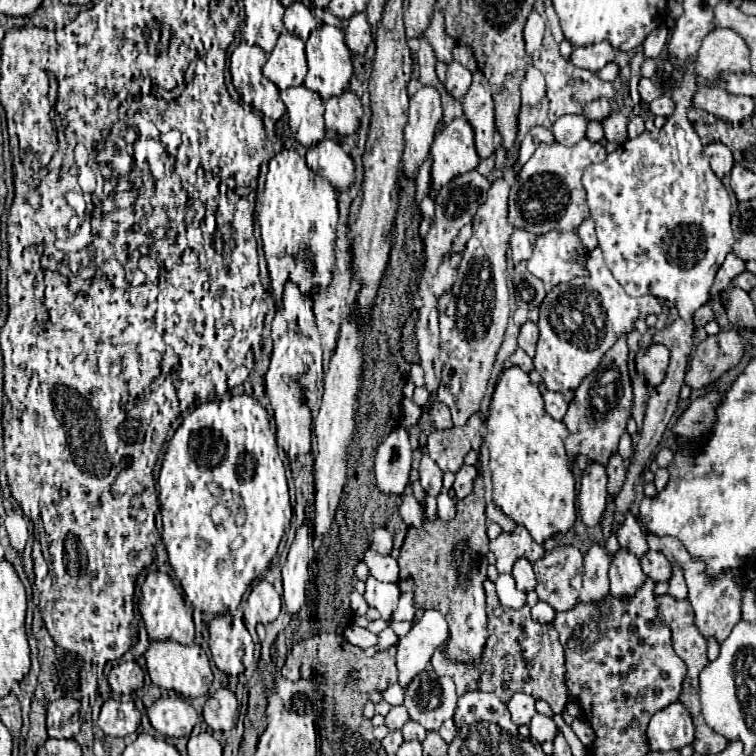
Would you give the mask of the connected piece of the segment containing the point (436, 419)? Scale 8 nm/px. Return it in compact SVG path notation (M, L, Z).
M435 403L433 409L429 411L431 419L433 419L433 425L435 429L449 429L453 423L451 423L451 413L449 413L449 407L445 407L443 403Z

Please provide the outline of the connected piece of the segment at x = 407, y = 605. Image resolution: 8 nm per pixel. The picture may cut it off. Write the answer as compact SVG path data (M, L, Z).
M401 595L397 609L393 611L393 619L395 621L413 621L415 617L415 603L413 603L413 595Z

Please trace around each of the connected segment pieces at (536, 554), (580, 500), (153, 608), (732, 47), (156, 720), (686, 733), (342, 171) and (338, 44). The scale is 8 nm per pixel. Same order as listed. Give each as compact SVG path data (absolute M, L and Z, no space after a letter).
M517 525L517 529L511 533L501 533L497 539L489 543L489 549L495 553L495 567L499 573L511 573L513 563L519 557L535 563L541 557L541 547L543 545L533 541L527 529L521 525Z
M589 465L583 473L579 495L577 495L577 509L579 517L587 527L595 527L601 521L607 501L607 475L603 465Z
M149 573L143 587L141 587L141 599L139 599L139 613L145 623L145 629L149 633L149 639L153 641L177 641L181 645L191 645L195 639L195 627L191 609L185 607L183 595L171 581L167 573Z
M713 29L699 49L695 73L709 83L717 81L721 73L747 73L749 47L731 29Z
M163 691L161 699L147 709L147 715L153 729L165 737L191 735L191 729L199 719L197 711L175 691Z
M679 701L657 711L647 725L647 747L649 751L673 751L693 741L693 719Z
M325 137L307 151L307 165L319 177L327 179L335 191L347 191L355 181L351 157L331 137Z
M321 25L315 29L309 39L305 41L305 51L307 51L307 77L305 77L305 87L309 91L315 91L321 95L321 99L337 97L349 87L349 79L353 75L353 65L351 65L351 51L345 45L343 33L333 27L333 25Z

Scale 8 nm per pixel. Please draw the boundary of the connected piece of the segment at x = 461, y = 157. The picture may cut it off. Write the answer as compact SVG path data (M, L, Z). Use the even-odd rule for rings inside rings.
M455 119L445 125L431 145L431 199L437 197L439 189L453 177L469 173L477 167L479 157L473 147L473 129L467 119Z

